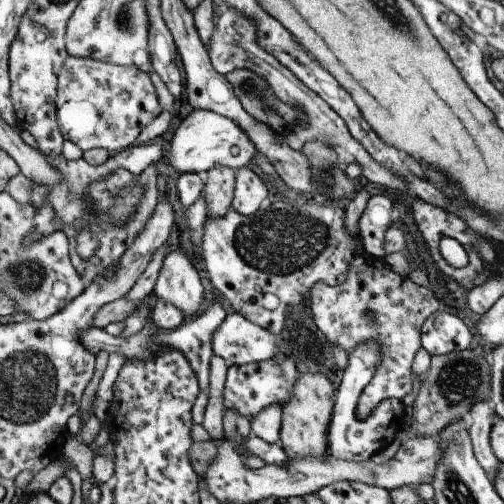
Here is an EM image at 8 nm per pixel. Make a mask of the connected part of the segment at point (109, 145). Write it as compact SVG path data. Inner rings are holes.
M72 56L60 69L55 105L60 132L83 152L98 147L117 153L131 147L144 128L163 111L147 72L134 65L113 65Z

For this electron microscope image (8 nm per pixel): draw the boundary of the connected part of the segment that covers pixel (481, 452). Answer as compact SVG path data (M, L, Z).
M489 399L474 404L467 417L467 429L471 436L475 457L490 480L495 477L500 464L498 458L493 455L489 443L490 431L497 417L497 412Z

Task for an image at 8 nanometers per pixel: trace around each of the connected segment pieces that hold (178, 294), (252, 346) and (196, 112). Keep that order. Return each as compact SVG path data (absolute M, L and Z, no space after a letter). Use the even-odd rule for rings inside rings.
M176 249L164 259L154 285L154 296L178 307L186 318L195 313L204 300L205 288L202 284L201 275L188 254Z
M231 312L225 316L222 324L214 331L211 345L215 354L222 357L231 367L270 360L278 351L282 351L282 342L281 334L272 334L260 325L250 322L240 313Z
M194 109L176 130L171 134L173 139L165 143L169 151L168 163L172 165L177 172L182 173L199 173L205 175L212 167L222 165L230 168L242 168L255 162L257 148L250 140L250 137L239 127L232 119L222 116L221 114L206 109Z

